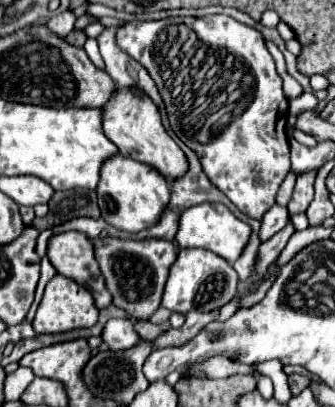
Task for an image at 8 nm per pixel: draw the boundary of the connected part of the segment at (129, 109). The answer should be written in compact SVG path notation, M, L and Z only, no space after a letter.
M115 88L107 104L101 108L101 112L103 112L103 132L119 148L121 154L157 168L169 182L179 178L181 172L187 172L187 158L183 150L163 128L159 108L145 92L137 88L129 88L129 90Z

